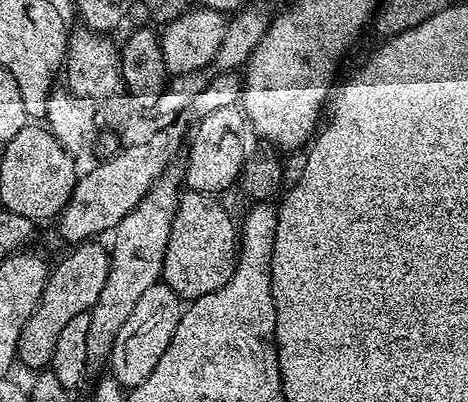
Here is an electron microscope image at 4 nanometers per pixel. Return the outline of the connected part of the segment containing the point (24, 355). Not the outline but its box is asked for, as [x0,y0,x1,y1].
[16,241,112,369]

